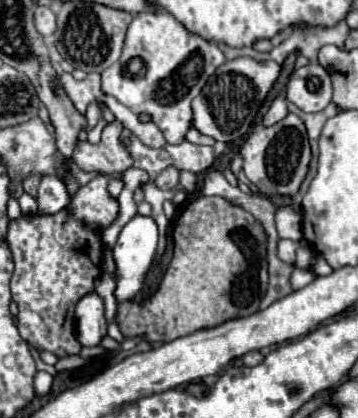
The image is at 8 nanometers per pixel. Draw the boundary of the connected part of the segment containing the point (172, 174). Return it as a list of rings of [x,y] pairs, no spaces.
[[[166,168],[156,180],[154,180],[154,184],[158,186],[158,188],[162,188],[162,190],[172,190],[172,188],[176,188],[176,184],[178,184],[178,170],[176,168]]]

